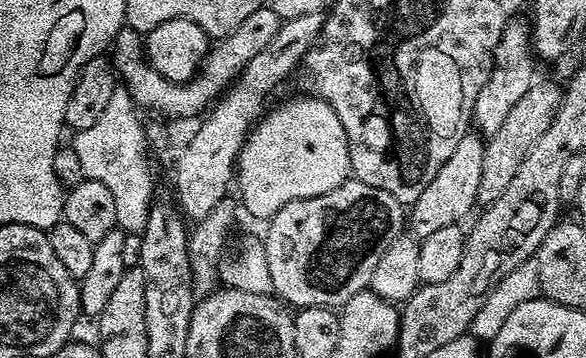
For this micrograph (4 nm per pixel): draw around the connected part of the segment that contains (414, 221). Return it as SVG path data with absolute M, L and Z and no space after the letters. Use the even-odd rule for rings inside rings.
M462 133L455 144L455 152L451 152L451 156L443 160L443 168L435 172L435 180L431 180L431 184L419 192L419 200L408 207L407 230L414 238L420 240L431 236L431 232L438 228L464 223L464 218L474 213L473 206L478 205L479 180L483 177L485 142L476 133L473 134Z

